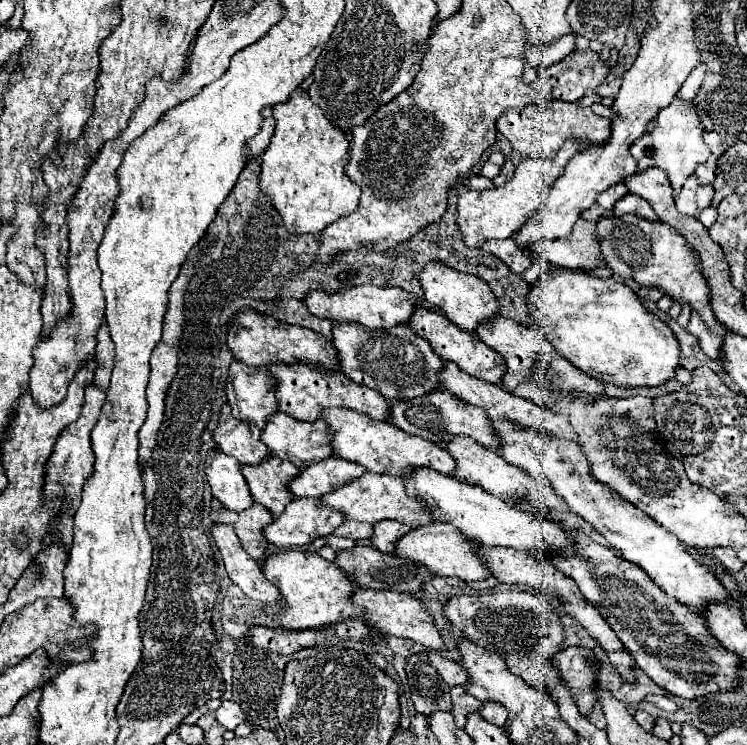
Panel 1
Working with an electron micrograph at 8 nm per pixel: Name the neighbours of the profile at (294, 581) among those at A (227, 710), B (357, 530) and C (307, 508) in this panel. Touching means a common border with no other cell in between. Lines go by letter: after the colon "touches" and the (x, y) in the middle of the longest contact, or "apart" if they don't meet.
A: apart
B: apart
C: touches (290, 548)

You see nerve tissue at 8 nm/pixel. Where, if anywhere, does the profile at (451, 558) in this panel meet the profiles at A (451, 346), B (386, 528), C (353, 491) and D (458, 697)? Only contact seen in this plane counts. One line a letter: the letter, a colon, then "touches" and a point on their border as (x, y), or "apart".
A: apart
B: touches (400, 538)
C: touches (422, 525)
D: apart

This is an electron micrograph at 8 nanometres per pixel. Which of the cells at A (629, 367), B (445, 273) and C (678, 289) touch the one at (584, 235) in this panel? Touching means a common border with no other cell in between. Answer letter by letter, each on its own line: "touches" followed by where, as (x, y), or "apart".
A: touches (568, 268)
B: apart
C: touches (599, 244)

